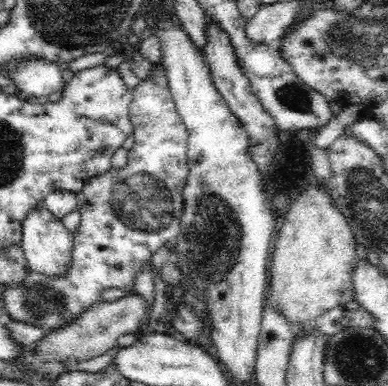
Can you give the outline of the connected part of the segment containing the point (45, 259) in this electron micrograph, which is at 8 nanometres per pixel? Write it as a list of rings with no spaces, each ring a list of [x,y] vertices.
[[[33,206],[33,210],[27,212],[27,216],[21,221],[20,243],[31,270],[47,276],[59,276],[67,272],[67,262],[71,260],[73,233],[65,228],[62,219],[51,214],[47,206]]]

